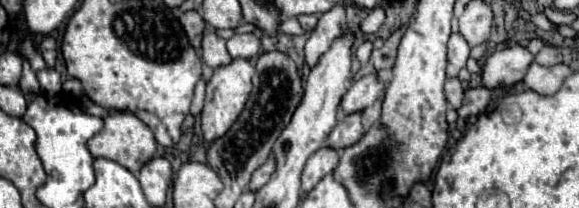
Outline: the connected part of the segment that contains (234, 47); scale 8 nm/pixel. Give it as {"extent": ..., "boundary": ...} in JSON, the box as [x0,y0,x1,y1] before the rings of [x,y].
{"extent":[227,33,261,59],"boundary":[[[245,33],[245,35],[233,35],[229,41],[227,41],[227,49],[231,53],[233,59],[241,57],[241,59],[251,59],[259,53],[261,49],[261,43],[259,39],[253,35],[253,33]]]}

